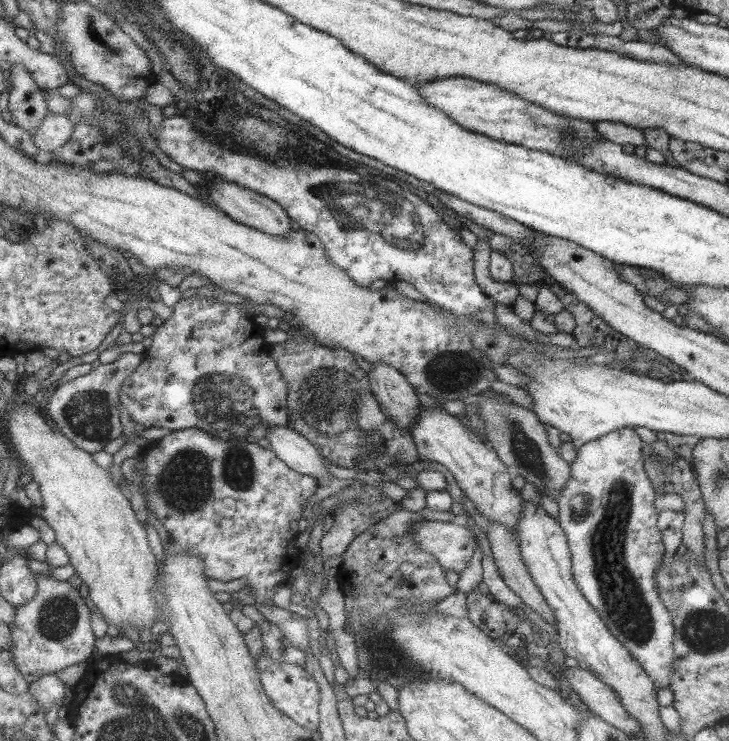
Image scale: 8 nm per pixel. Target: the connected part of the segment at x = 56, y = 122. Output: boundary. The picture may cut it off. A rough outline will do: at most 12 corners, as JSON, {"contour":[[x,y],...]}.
{"contour":[[47,113],[30,134],[36,149],[57,152],[73,133],[63,114]]}

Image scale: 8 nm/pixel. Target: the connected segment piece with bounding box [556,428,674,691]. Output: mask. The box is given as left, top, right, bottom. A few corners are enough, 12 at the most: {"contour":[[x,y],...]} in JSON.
{"contour":[[641,440],[577,450],[557,499],[575,587],[670,686],[672,616]]}

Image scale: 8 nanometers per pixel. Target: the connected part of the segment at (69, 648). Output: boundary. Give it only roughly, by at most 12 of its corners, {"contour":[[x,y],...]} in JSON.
{"contour":[[34,576],[8,622],[27,684],[93,652],[77,588]]}

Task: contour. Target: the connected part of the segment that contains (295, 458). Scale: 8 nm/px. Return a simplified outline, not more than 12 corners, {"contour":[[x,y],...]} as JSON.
{"contour":[[289,426],[259,444],[319,484],[333,478],[319,450]]}

